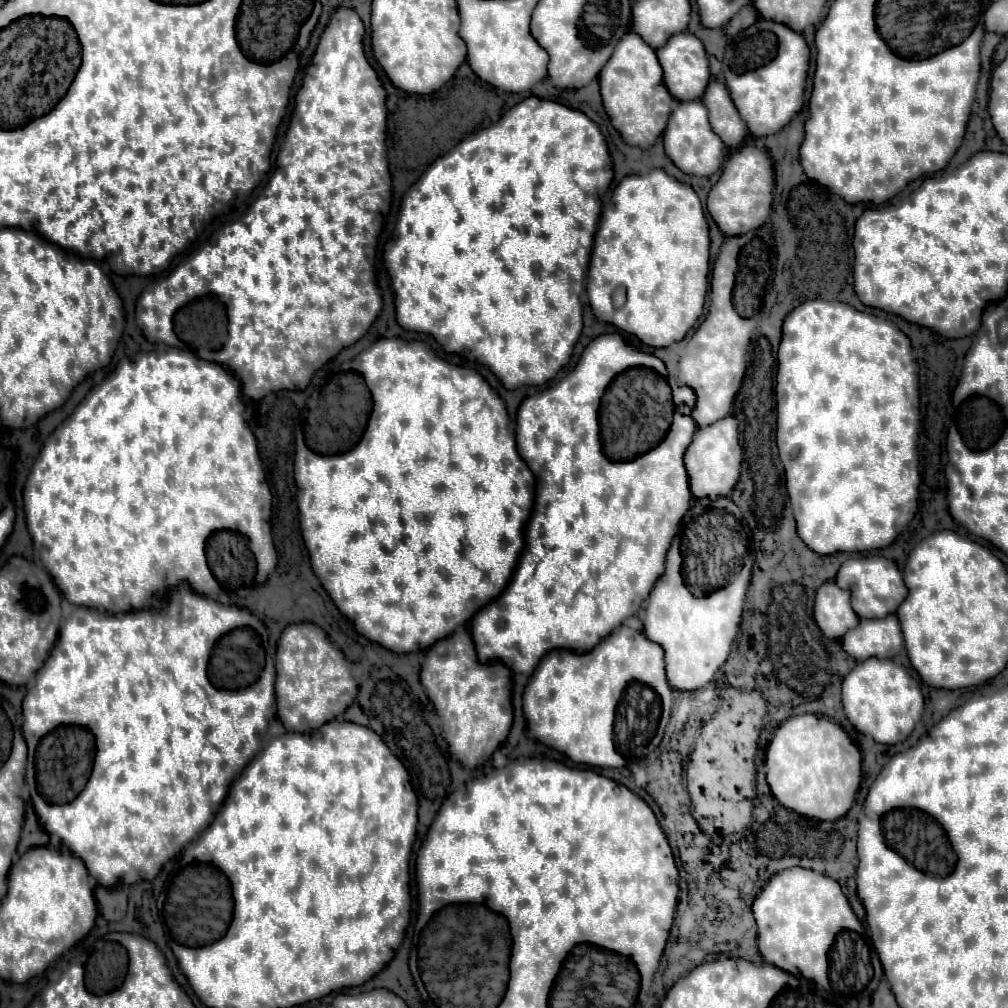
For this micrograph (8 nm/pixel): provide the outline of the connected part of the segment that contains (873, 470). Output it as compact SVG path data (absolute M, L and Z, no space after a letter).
M808 300L792 310L782 324L782 342L778 348L778 372L776 372L776 446L778 456L784 464L786 490L792 502L796 530L802 542L816 554L828 556L836 552L862 552L880 550L894 542L894 538L908 526L916 514L918 506L918 458L916 458L916 432L920 420L916 420L918 410L918 386L916 386L916 362L910 354L910 340L888 320L858 312L852 306L838 300Z

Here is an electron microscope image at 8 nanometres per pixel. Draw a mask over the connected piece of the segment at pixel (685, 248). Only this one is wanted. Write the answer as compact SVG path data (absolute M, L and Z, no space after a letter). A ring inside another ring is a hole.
M652 170L646 176L628 176L614 188L594 236L586 280L592 314L598 322L612 324L618 330L636 336L650 348L668 348L670 344L680 342L702 316L708 288L708 260L708 222L696 192L662 170ZM616 288L626 290L626 302L620 308L612 306L612 294Z

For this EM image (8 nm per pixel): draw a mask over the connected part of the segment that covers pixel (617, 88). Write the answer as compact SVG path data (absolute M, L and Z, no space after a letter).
M628 32L616 46L612 60L608 60L598 78L604 112L608 114L612 126L620 132L622 140L642 150L650 148L662 136L676 104L676 100L662 84L662 68L658 64L656 52L648 44L644 44L640 36Z

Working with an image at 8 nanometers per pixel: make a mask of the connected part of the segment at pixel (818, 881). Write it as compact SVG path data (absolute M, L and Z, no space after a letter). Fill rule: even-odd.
M788 868L774 874L752 902L752 914L758 926L762 962L816 982L822 988L828 986L828 950L836 934L842 930L864 932L836 880L806 868Z

